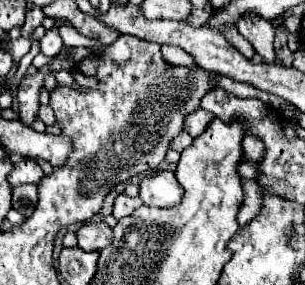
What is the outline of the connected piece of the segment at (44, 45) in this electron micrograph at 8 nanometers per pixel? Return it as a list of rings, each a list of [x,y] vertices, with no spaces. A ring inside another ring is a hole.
[[[52,27],[52,29],[46,31],[46,35],[40,39],[40,53],[44,53],[46,57],[54,57],[60,49],[62,49],[62,37],[60,37],[60,33],[58,33],[58,27]]]

